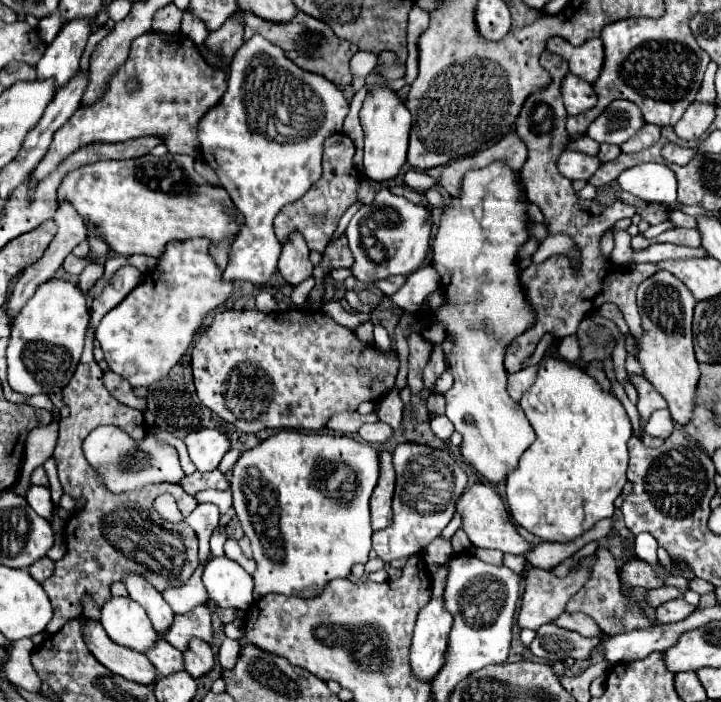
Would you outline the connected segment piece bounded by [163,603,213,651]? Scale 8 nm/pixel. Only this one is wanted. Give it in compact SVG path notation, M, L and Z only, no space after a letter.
M203 603L185 615L175 615L175 623L171 623L171 627L163 633L163 639L179 651L185 651L191 637L199 637L211 643L211 635L211 611L209 603Z

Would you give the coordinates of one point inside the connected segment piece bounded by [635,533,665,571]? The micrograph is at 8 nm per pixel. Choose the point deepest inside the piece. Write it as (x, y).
(645, 545)

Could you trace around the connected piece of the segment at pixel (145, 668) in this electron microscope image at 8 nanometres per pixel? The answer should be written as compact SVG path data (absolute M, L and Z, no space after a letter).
M85 617L81 619L83 619L83 639L101 665L141 685L151 685L159 677L159 673L145 655L139 655L129 647L119 647L119 643L111 643L103 627L99 627L99 621Z

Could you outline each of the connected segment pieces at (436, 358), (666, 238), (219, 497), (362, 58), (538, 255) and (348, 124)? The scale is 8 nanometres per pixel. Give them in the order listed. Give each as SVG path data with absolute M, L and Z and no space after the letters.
M435 345L431 359L429 359L429 363L425 365L425 371L423 371L423 381L425 381L425 387L429 391L433 391L433 383L443 371L445 371L445 355L443 355L441 345Z
M669 229L657 237L659 243L677 243L677 245L701 245L697 229Z
M201 491L199 495L195 495L195 499L197 503L215 503L223 515L233 507L231 491Z
M357 51L349 63L353 77L367 77L369 75L369 61L375 61L375 59L369 59L367 51Z
M549 235L549 237L546 237L540 244L539 249L535 251L533 261L545 261L547 257L557 254L567 255L571 259L573 266L578 267L579 253L577 253L577 247L565 235Z
M365 89L355 93L355 97L349 105L349 113L345 117L345 125L343 125L343 131L353 139L355 147L357 147L357 157L361 157L361 153L363 153L363 129L359 125L359 105L361 105L363 97L365 97Z

